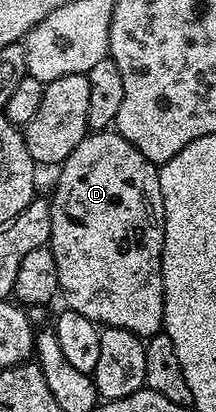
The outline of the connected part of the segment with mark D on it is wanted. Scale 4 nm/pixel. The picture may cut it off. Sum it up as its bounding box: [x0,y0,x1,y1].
[48,131,164,339]

